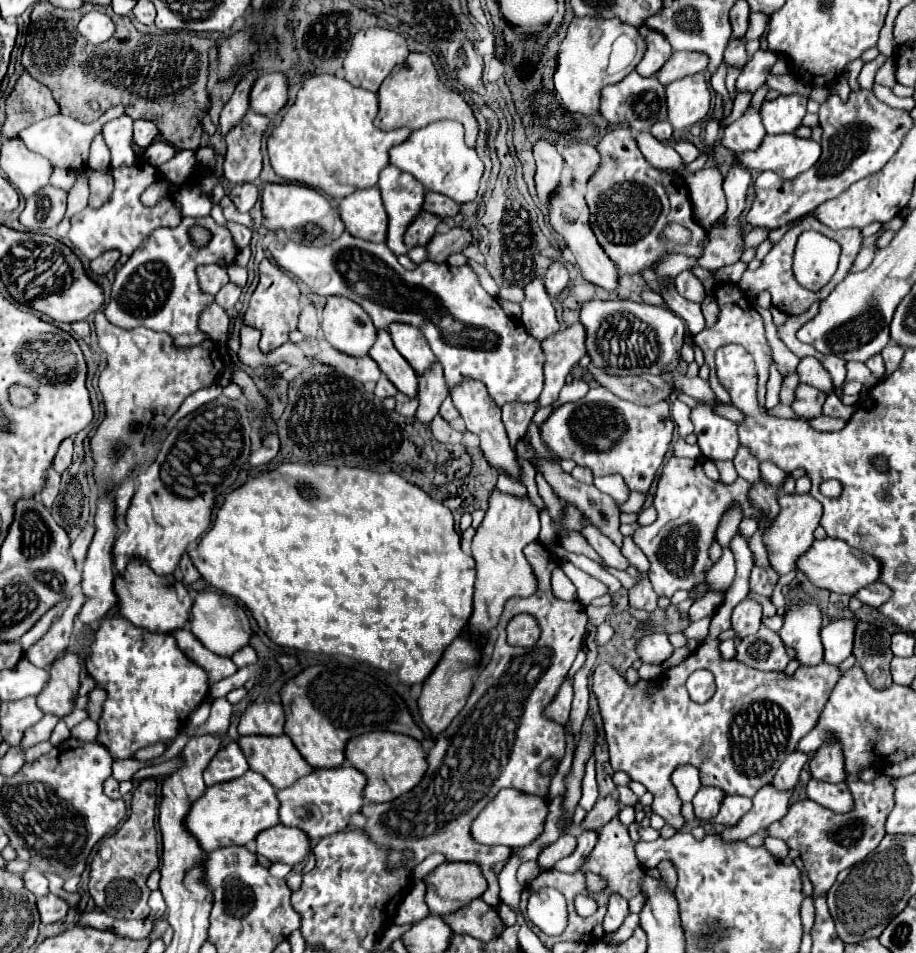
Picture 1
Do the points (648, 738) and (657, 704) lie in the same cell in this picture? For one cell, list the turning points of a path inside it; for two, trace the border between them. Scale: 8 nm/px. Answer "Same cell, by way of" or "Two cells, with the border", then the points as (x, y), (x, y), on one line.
Same cell, by way of (650, 723)

